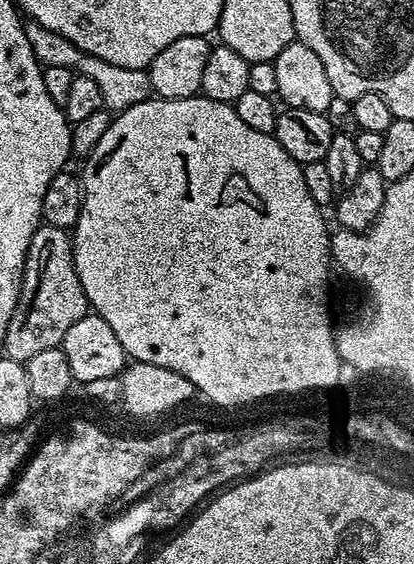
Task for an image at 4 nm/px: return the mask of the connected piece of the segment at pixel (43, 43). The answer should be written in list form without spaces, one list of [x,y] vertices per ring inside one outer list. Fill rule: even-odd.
[[[27,19],[25,26],[28,34],[28,46],[32,46],[32,54],[36,54],[38,63],[43,68],[64,66],[64,70],[72,70],[77,75],[92,78],[92,82],[96,82],[100,86],[103,105],[111,113],[123,112],[140,102],[151,99],[152,89],[147,69],[112,66],[112,62],[104,62],[104,58],[84,54],[84,50],[72,46],[72,42],[68,42],[68,38],[60,38],[60,34],[52,34],[52,30],[44,30],[44,26],[40,26],[40,22],[35,20]]]

